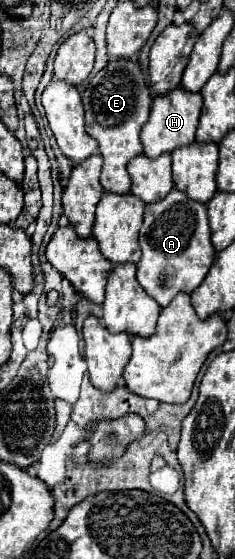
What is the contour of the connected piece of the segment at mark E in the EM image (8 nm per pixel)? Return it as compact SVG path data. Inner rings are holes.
M111 59L87 85L83 93L87 133L99 143L99 151L105 159L101 171L101 185L105 191L127 193L131 179L127 173L127 161L141 153L141 129L149 119L151 95L145 73L135 59Z

